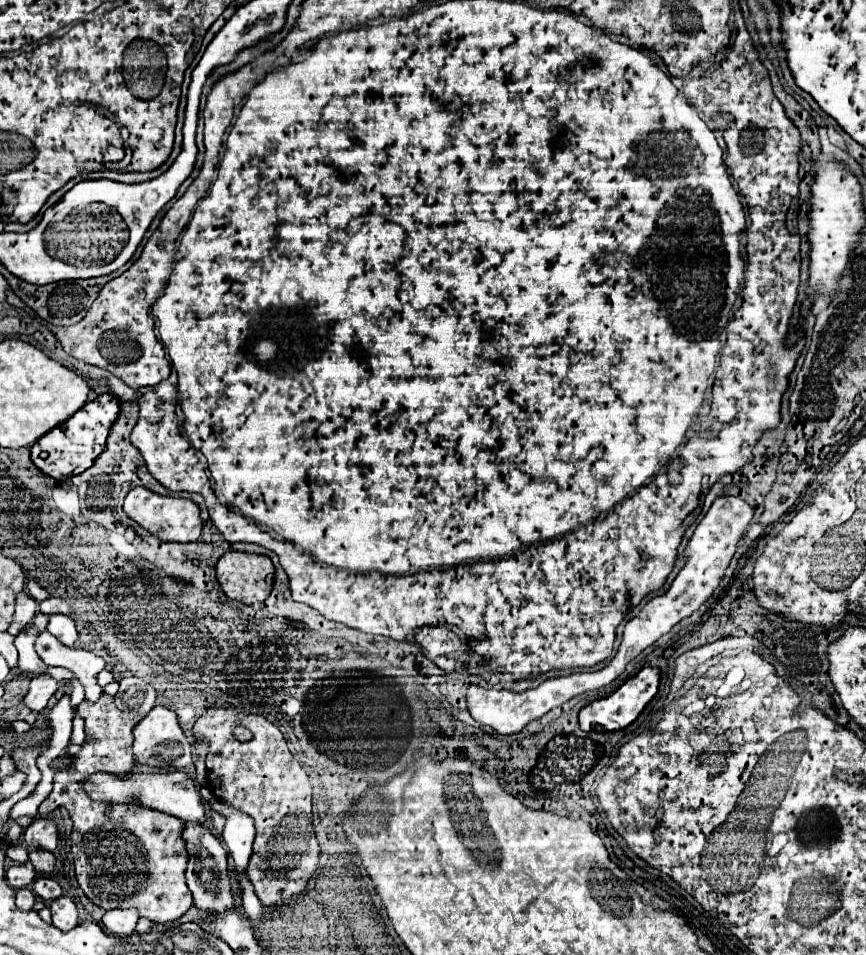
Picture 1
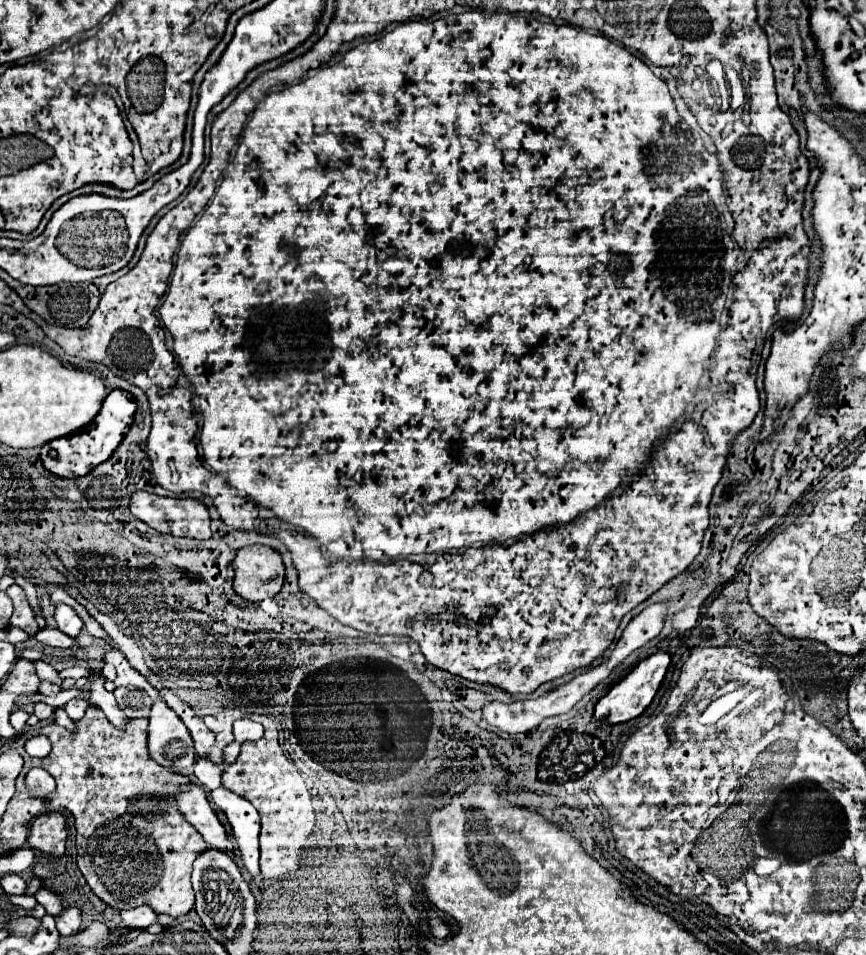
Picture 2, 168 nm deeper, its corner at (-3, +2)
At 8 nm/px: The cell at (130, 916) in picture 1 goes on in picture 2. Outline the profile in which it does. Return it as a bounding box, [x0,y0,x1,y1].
[121,906,157,930]

